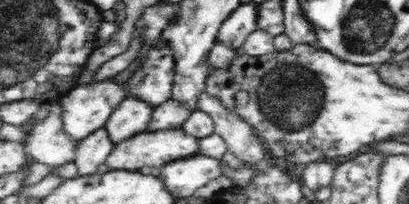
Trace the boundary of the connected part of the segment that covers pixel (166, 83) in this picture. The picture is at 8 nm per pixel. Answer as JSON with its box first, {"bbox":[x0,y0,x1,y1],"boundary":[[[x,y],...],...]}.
{"bbox":[128,46,176,106],"boundary":[[[167,46],[157,47],[152,50],[146,48],[144,51],[149,52],[147,59],[138,69],[139,77],[137,81],[134,82],[131,79],[133,85],[128,90],[131,91],[131,95],[144,99],[145,102],[149,102],[153,106],[159,106],[172,97],[176,59],[172,50]]]}

